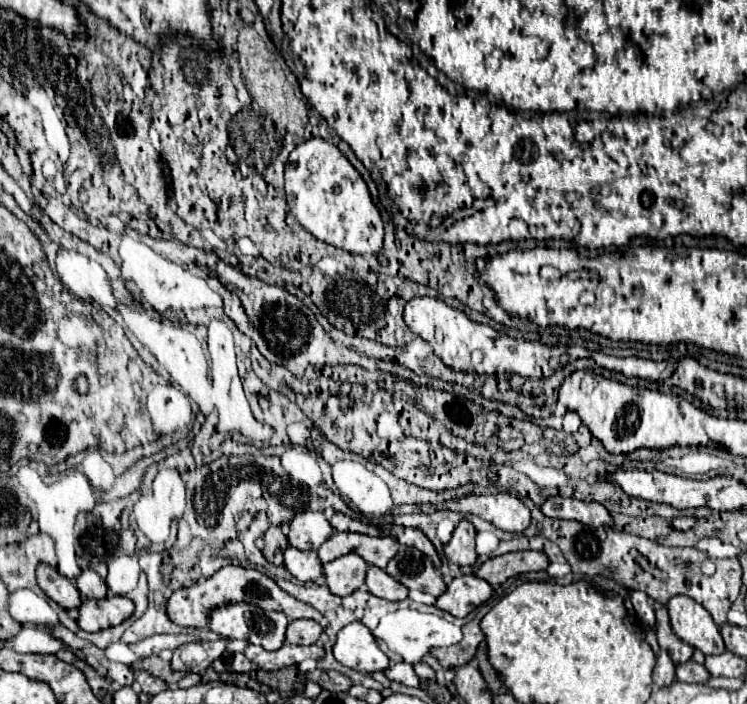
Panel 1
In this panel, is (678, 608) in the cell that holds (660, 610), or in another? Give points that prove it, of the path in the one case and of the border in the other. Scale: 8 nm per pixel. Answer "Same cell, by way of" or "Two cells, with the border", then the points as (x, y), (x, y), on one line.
Two cells, with the border (666, 605), (669, 610), (673, 631), (685, 643), (694, 647), (694, 649)

